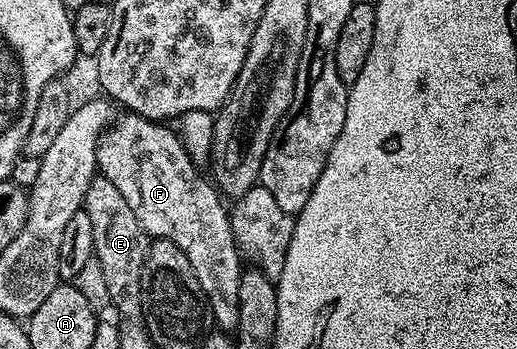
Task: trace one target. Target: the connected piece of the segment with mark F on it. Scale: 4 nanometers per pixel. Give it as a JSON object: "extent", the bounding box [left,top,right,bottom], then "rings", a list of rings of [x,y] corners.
{"extent":[96,112,242,332],"rings":[[[131,112],[121,113],[121,118],[117,117],[105,129],[104,133],[100,135],[99,142],[96,143],[96,164],[99,173],[106,180],[110,180],[110,184],[114,184],[114,188],[118,188],[118,192],[122,192],[122,196],[126,196],[126,204],[130,204],[130,212],[134,212],[134,216],[138,216],[138,224],[142,227],[149,236],[153,239],[165,238],[174,244],[178,244],[178,248],[182,248],[182,252],[186,252],[186,260],[190,260],[190,268],[194,268],[194,272],[198,276],[198,284],[202,284],[202,292],[206,292],[208,297],[208,309],[210,311],[210,318],[213,323],[216,322],[221,331],[232,332],[235,331],[238,324],[238,312],[240,311],[240,301],[238,300],[238,284],[240,283],[240,275],[242,273],[242,255],[236,248],[236,241],[232,235],[232,220],[230,217],[230,210],[222,201],[222,195],[215,185],[207,177],[200,175],[201,167],[193,163],[192,158],[186,152],[186,148],[180,143],[179,133],[175,129],[171,130],[171,125],[152,122],[149,118],[143,118]]]}

